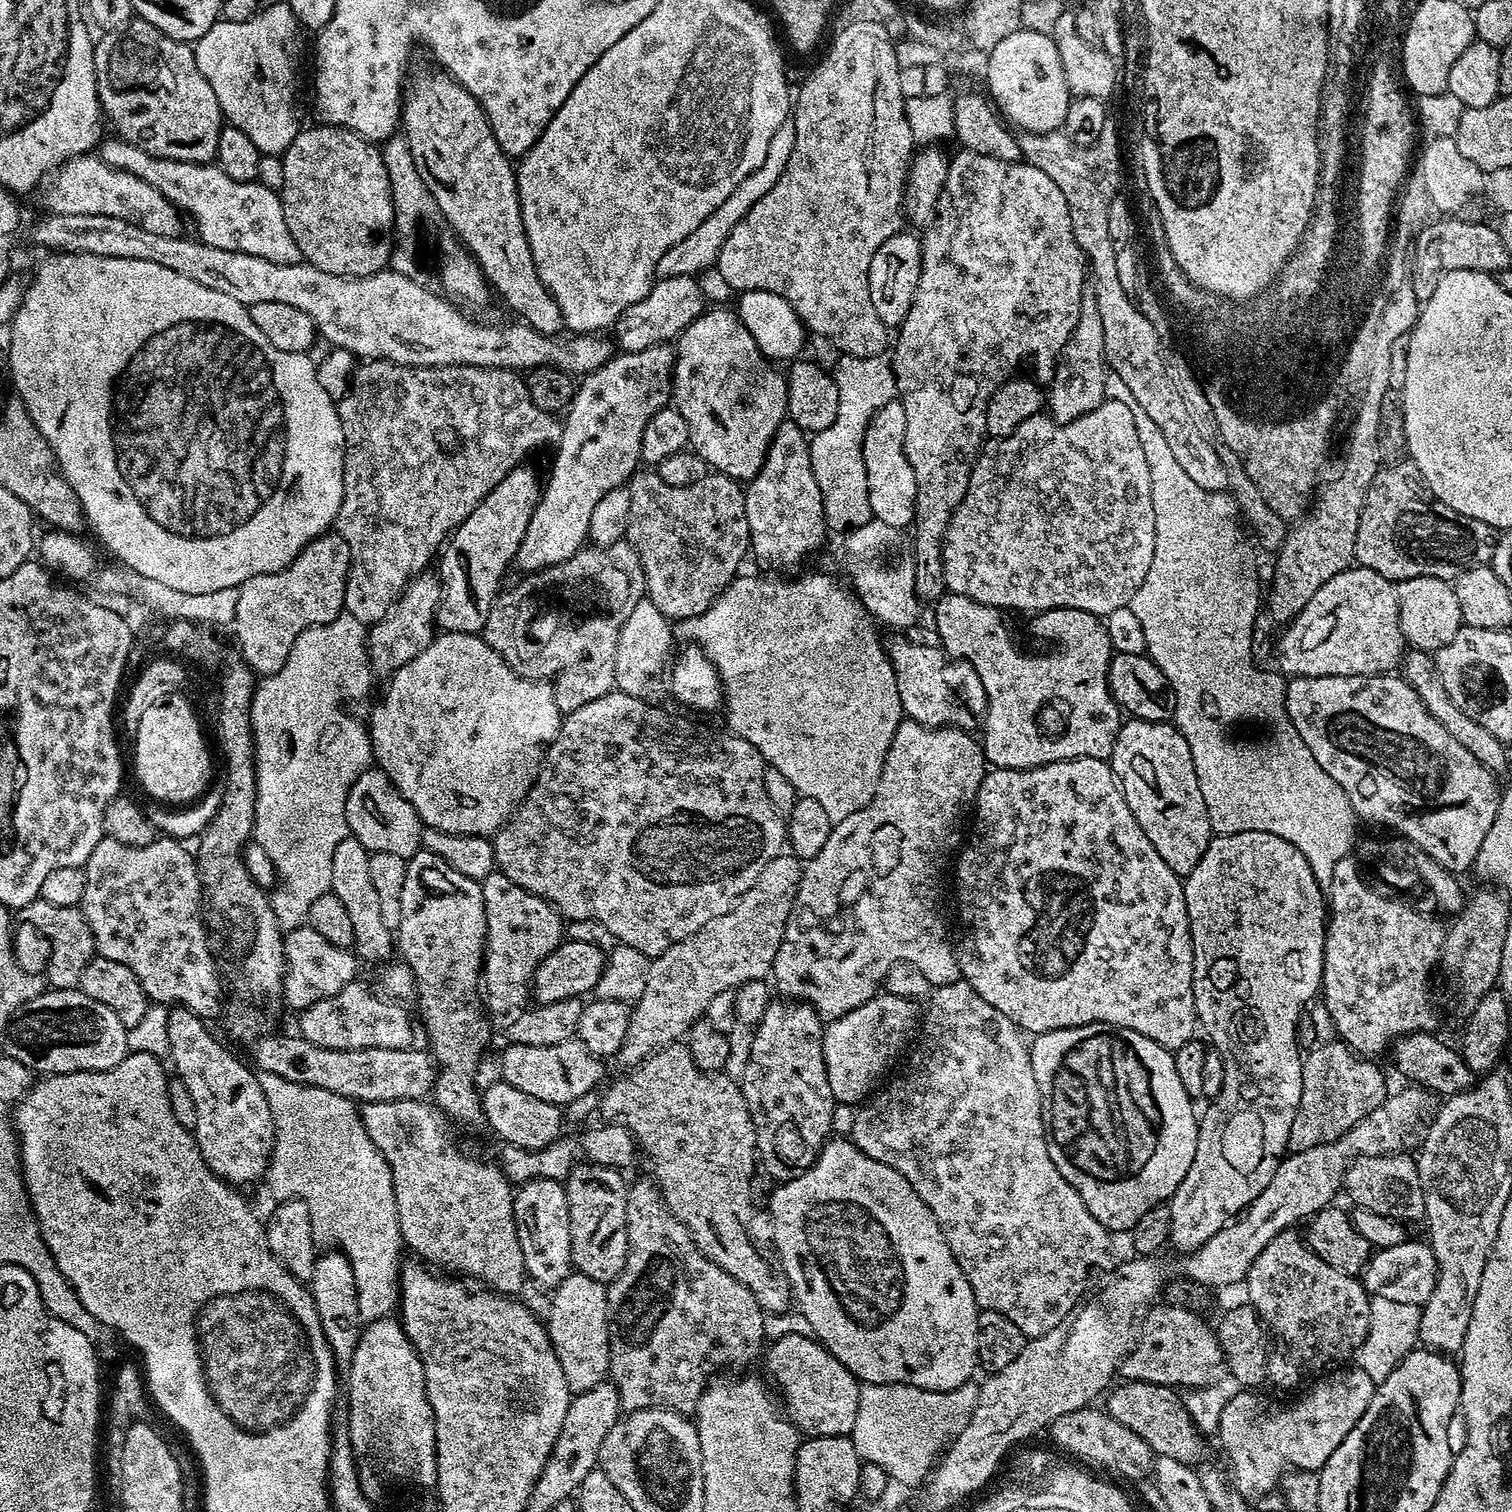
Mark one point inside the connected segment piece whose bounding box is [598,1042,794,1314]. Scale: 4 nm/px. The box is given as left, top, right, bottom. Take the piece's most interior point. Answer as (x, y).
(695, 1126)

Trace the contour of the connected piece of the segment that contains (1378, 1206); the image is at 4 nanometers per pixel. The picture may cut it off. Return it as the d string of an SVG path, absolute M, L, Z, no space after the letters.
M1411 1155L1360 1156L1349 1164L1342 1188L1345 1193L1348 1191L1357 1209L1377 1212L1379 1216L1389 1216L1401 1222L1424 1220L1422 1178L1418 1178L1418 1166Z

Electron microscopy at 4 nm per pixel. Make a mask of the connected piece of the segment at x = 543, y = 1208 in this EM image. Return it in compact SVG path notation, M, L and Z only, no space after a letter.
M530 1180L515 1189L512 1201L514 1226L518 1230L518 1246L522 1246L527 1279L555 1290L574 1271L570 1258L570 1214L564 1184L559 1180Z

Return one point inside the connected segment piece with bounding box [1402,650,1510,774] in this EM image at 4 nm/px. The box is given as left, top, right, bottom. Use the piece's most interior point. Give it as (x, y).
(1419, 668)

